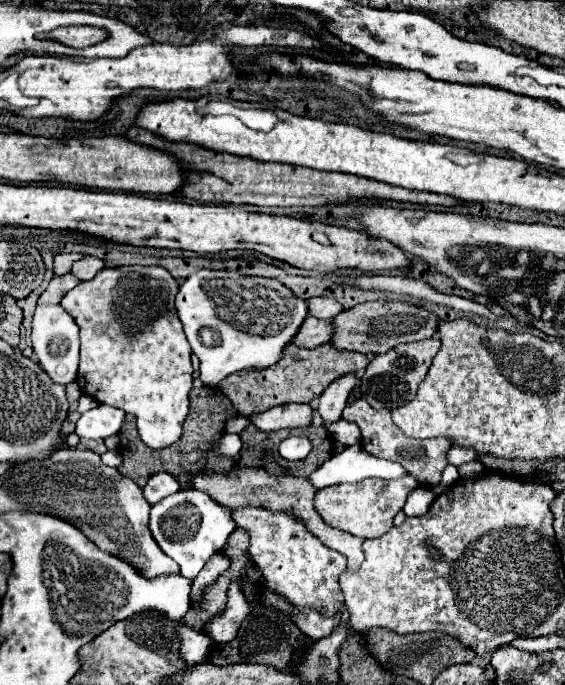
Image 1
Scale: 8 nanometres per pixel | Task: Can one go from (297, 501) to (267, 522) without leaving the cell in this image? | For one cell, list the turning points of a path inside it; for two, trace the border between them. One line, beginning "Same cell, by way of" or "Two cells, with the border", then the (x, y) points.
Two cells, with the border (233, 511), (253, 506), (265, 508), (273, 513), (288, 513), (296, 520), (303, 522), (304, 526), (316, 537)

